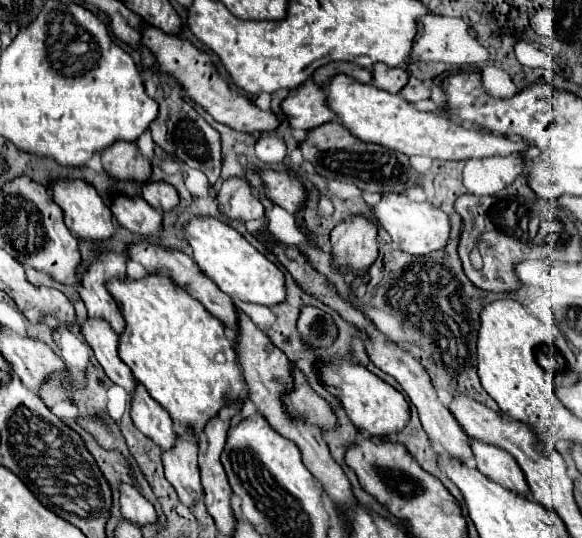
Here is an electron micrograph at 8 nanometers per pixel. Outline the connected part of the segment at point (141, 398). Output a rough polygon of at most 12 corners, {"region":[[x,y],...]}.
{"region":[[143,384],[131,398],[131,418],[161,450],[177,442],[173,420]]}

